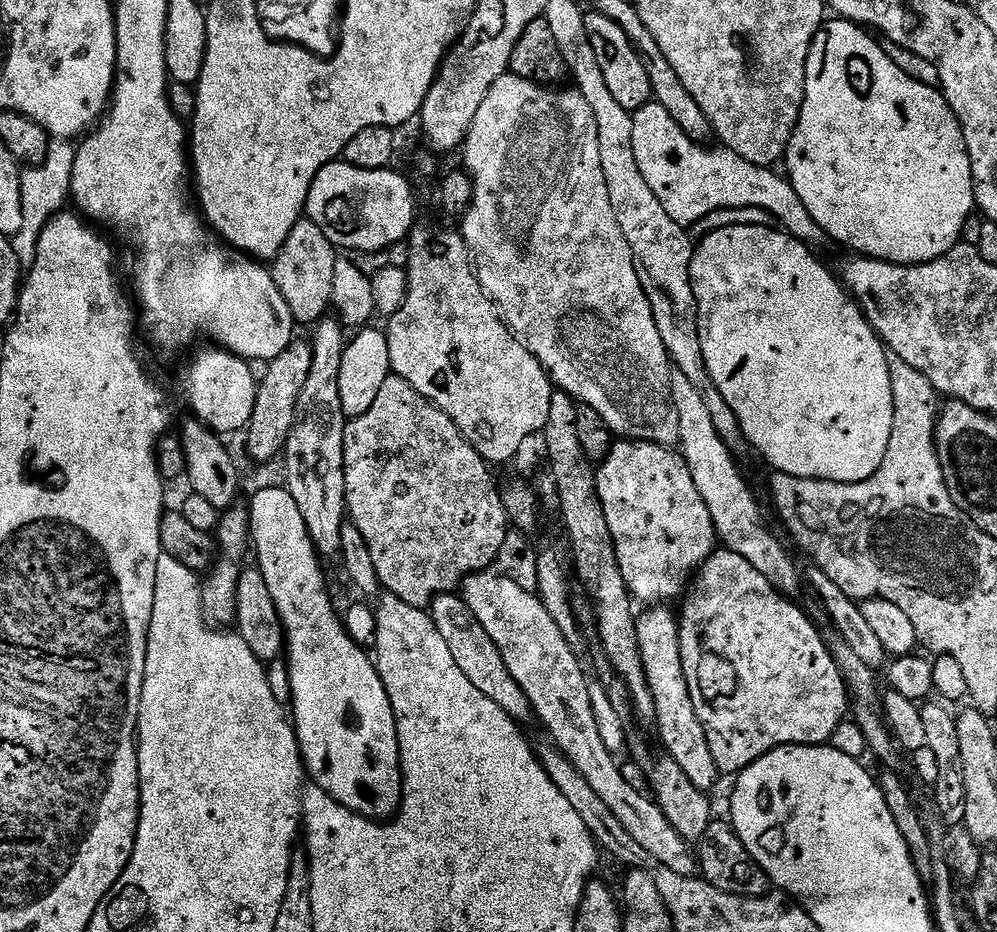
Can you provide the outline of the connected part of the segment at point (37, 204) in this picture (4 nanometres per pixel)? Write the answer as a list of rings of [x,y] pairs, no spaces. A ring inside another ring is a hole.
[[[52,138],[48,141],[48,153],[41,164],[28,166],[20,173],[20,189],[22,190],[22,230],[11,237],[14,254],[20,259],[21,269],[32,267],[38,238],[42,230],[51,222],[53,216],[59,216],[69,203],[72,190],[72,175],[74,174],[74,158],[77,145],[72,140]]]

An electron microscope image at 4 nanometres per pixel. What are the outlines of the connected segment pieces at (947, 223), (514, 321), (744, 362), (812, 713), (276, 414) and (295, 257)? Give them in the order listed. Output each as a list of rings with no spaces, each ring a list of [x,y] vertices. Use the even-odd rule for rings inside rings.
[[[832,18],[821,24],[810,46],[810,54],[806,62],[806,86],[802,110],[794,126],[794,134],[790,138],[788,149],[784,151],[782,164],[783,167],[788,167],[786,178],[794,186],[794,190],[798,190],[798,198],[802,198],[802,206],[810,210],[810,218],[814,218],[814,222],[822,226],[829,241],[837,240],[838,243],[853,248],[856,251],[853,253],[869,260],[885,260],[887,264],[925,264],[936,260],[942,254],[949,252],[954,245],[961,243],[963,236],[960,235],[968,224],[968,215],[976,208],[974,178],[970,170],[970,154],[966,150],[966,138],[962,134],[962,126],[954,110],[950,110],[948,99],[945,98],[943,91],[939,87],[918,82],[910,78],[910,74],[898,70],[898,66],[894,66],[889,49],[871,31],[865,30],[859,24],[853,24],[850,20]],[[858,64],[864,64],[870,72],[868,91],[865,93],[859,93],[854,88],[852,75],[853,69],[857,68]]]
[[[511,74],[498,78],[498,82],[490,86],[490,94],[486,94],[486,102],[482,102],[478,109],[468,137],[462,145],[462,164],[471,176],[473,184],[472,202],[468,212],[462,217],[462,235],[469,253],[474,254],[472,267],[476,269],[476,277],[482,290],[496,305],[497,312],[504,319],[504,325],[547,370],[553,385],[584,408],[594,409],[617,437],[645,440],[651,444],[660,444],[664,448],[672,448],[680,442],[678,410],[670,394],[670,374],[674,371],[674,365],[668,359],[662,334],[658,334],[650,298],[646,298],[646,290],[642,290],[642,282],[638,282],[638,270],[634,266],[630,242],[626,242],[626,234],[622,234],[622,226],[618,226],[618,218],[614,218],[614,206],[610,206],[610,190],[606,190],[606,174],[602,174],[602,158],[598,154],[598,122],[594,118],[594,110],[590,110],[590,102],[582,98],[579,90],[572,86],[564,87],[535,84],[532,80]]]
[[[726,226],[703,237],[695,245],[690,262],[690,282],[698,310],[702,358],[706,358],[706,370],[710,370],[714,386],[718,386],[718,394],[722,394],[722,398],[726,398],[726,406],[734,410],[751,451],[756,451],[772,467],[773,473],[781,472],[807,480],[857,484],[870,478],[878,466],[882,466],[882,458],[886,458],[886,446],[890,446],[890,430],[894,430],[894,390],[890,386],[889,353],[880,335],[872,329],[872,323],[864,317],[860,305],[838,279],[837,273],[835,276],[812,252],[815,251],[809,245],[776,226]]]
[[[723,546],[708,557],[703,568],[695,573],[686,595],[683,597],[684,609],[679,609],[680,641],[682,642],[682,666],[686,670],[686,682],[690,690],[690,698],[694,698],[694,710],[698,710],[698,718],[706,730],[706,742],[710,742],[710,754],[714,754],[717,773],[732,772],[738,774],[746,766],[750,766],[758,758],[762,758],[767,752],[773,752],[775,748],[785,748],[788,744],[814,744],[824,746],[831,741],[834,730],[849,715],[848,700],[850,701],[850,689],[844,682],[844,676],[840,673],[840,667],[834,662],[831,647],[820,637],[818,629],[812,625],[812,620],[784,593],[779,592],[774,585],[762,578],[746,558],[734,554]]]
[[[300,338],[293,339],[292,345],[286,350],[275,353],[267,361],[268,369],[264,372],[264,377],[259,377],[256,395],[252,402],[252,417],[246,422],[246,433],[248,432],[248,452],[257,460],[264,464],[267,460],[272,460],[283,453],[286,442],[290,438],[290,430],[296,421],[296,407],[298,398],[302,394],[302,386],[306,386],[306,378],[310,378],[310,362],[312,361],[311,343],[300,341]]]
[[[301,218],[294,230],[290,230],[290,238],[286,238],[280,253],[271,261],[274,282],[297,325],[312,326],[329,315],[334,294],[334,262],[337,258],[337,247],[327,240],[322,230],[312,220]]]

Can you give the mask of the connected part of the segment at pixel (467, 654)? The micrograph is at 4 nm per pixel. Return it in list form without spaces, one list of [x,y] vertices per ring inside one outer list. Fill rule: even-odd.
[[[463,595],[436,596],[430,605],[430,615],[442,638],[446,638],[446,646],[450,646],[450,654],[454,654],[458,670],[462,670],[462,674],[466,674],[466,678],[474,682],[474,687],[482,690],[482,694],[486,694],[490,702],[498,702],[498,706],[502,706],[502,710],[510,714],[517,723],[524,724],[526,720],[533,719],[533,706],[528,695],[516,681],[498,646],[494,646],[494,638],[486,634],[478,618],[474,618],[470,606],[466,606]]]

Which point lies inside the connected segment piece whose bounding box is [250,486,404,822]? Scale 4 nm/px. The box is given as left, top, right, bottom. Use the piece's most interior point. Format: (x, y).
(344, 723)

